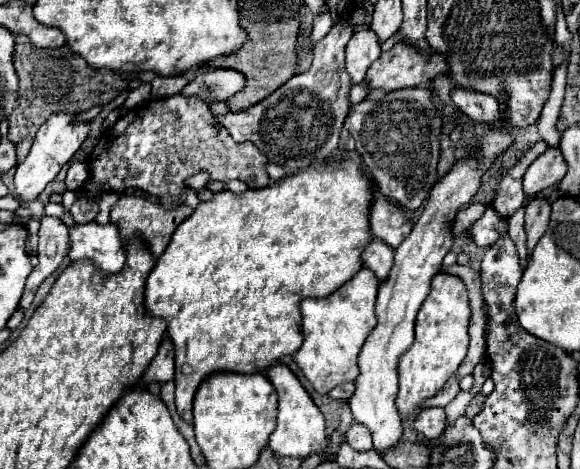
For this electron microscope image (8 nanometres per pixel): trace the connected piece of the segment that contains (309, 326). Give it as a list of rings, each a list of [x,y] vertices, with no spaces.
[[[362,268],[350,282],[328,298],[306,298],[302,302],[302,332],[304,344],[294,354],[296,364],[310,380],[318,394],[328,394],[334,386],[352,382],[358,376],[358,354],[366,336],[376,326],[376,302],[378,278],[372,270]]]

